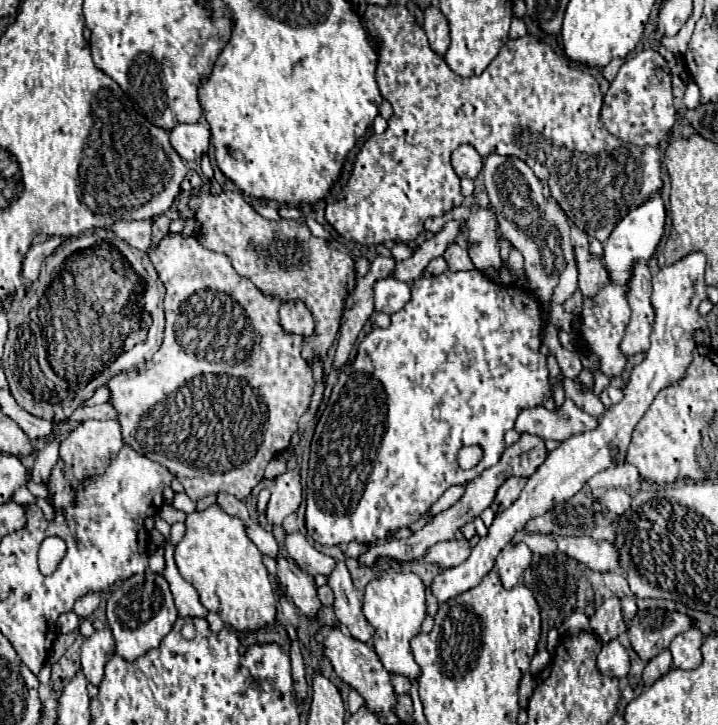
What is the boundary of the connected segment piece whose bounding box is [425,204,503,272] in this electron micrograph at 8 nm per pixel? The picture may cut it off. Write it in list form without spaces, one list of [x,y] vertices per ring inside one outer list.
[[[477,204],[457,206],[445,216],[429,218],[425,222],[425,230],[431,234],[437,234],[437,230],[441,230],[441,226],[445,226],[449,218],[457,218],[461,222],[465,240],[469,244],[469,256],[475,268],[481,272],[487,272],[487,270],[501,272],[503,260],[499,254],[499,234],[497,234],[499,226],[493,210]]]

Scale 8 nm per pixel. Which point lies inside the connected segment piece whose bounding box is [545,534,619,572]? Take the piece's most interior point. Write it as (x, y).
(599, 555)

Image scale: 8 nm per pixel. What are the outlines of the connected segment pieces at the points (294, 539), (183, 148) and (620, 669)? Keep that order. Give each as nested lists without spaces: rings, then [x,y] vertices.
[[[291,532],[291,534],[285,534],[285,548],[287,548],[287,554],[289,558],[293,558],[299,568],[311,576],[317,576],[317,574],[325,574],[329,576],[331,570],[335,568],[335,560],[319,550],[315,550],[305,534],[301,532]]]
[[[179,124],[171,130],[171,146],[185,162],[193,162],[201,158],[201,154],[209,148],[209,128],[195,124]]]
[[[615,638],[607,644],[603,644],[599,656],[597,656],[597,668],[605,676],[623,678],[629,672],[629,656],[623,644]]]

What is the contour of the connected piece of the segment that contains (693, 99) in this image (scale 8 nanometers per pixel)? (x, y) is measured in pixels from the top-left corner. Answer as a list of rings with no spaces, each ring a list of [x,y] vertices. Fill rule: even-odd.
[[[694,82],[687,83],[683,101],[688,109],[695,109],[700,104],[700,90]]]

